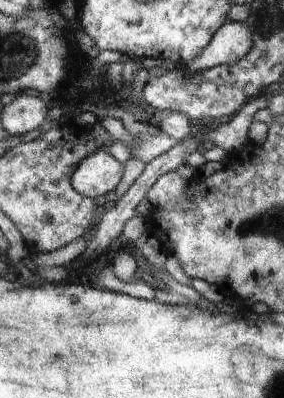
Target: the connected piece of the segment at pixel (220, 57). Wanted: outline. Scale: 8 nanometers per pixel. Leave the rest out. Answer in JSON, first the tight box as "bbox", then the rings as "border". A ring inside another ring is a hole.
{"bbox":[182,21,253,74],"border":[[[229,21],[221,27],[203,53],[182,68],[186,68],[189,74],[195,74],[220,65],[235,65],[251,51],[251,45],[253,33],[249,27],[245,27],[244,22]]]}

